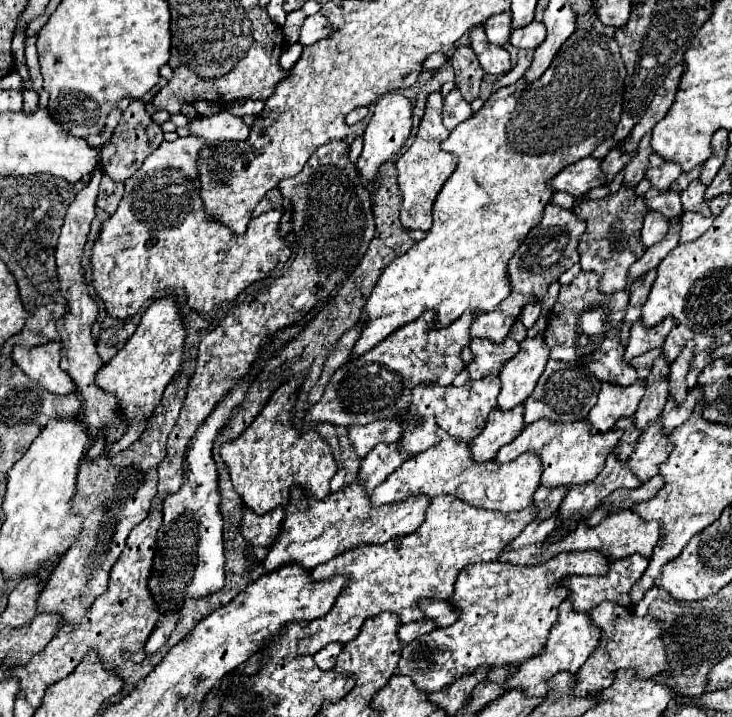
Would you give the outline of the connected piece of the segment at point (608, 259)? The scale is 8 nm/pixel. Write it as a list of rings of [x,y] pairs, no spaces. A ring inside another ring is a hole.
[[[620,187],[616,193],[610,193],[604,199],[582,199],[574,207],[574,213],[588,223],[578,247],[580,265],[582,269],[594,269],[602,277],[600,287],[604,293],[624,289],[628,283],[630,265],[646,251],[640,239],[640,229],[648,211],[650,209],[646,209],[646,199],[636,195],[634,187]]]

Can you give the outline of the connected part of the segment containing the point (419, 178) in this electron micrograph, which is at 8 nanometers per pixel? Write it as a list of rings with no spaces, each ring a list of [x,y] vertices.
[[[432,93],[428,97],[426,103],[426,113],[422,117],[418,135],[414,137],[412,147],[396,161],[398,167],[398,181],[400,181],[400,189],[402,189],[402,209],[400,209],[400,221],[406,229],[414,231],[414,229],[422,229],[428,231],[432,225],[432,205],[434,205],[434,197],[438,197],[442,185],[448,181],[448,177],[454,173],[456,165],[458,165],[458,157],[446,153],[440,143],[450,135],[450,131],[442,125],[442,95],[440,93]]]

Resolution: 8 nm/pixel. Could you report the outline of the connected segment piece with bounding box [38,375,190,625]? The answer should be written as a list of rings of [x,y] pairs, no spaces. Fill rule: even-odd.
[[[178,375],[164,391],[164,399],[146,421],[142,435],[118,455],[100,455],[96,459],[82,457],[78,473],[78,493],[74,497],[74,511],[84,515],[84,527],[78,533],[72,547],[52,569],[50,579],[38,601],[38,613],[60,613],[62,625],[78,625],[84,613],[90,609],[96,597],[106,593],[110,569],[118,561],[130,531],[148,517],[150,503],[156,495],[158,473],[156,467],[166,455],[166,439],[178,419],[178,411],[184,401],[184,391],[190,375]]]

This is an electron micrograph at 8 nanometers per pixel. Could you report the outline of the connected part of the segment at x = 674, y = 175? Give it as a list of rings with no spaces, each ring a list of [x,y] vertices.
[[[658,153],[650,155],[650,165],[646,171],[646,177],[652,181],[652,187],[660,189],[660,191],[668,191],[670,185],[680,177],[682,169],[678,169],[678,165],[674,165],[674,161],[662,161],[662,157],[658,157]]]

